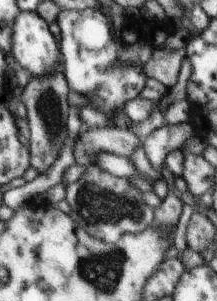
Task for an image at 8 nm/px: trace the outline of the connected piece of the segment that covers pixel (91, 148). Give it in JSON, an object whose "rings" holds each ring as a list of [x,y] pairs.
{"rings":[[[124,126],[84,127],[72,146],[74,163],[89,168],[98,159],[99,153],[131,158],[141,139]]]}

